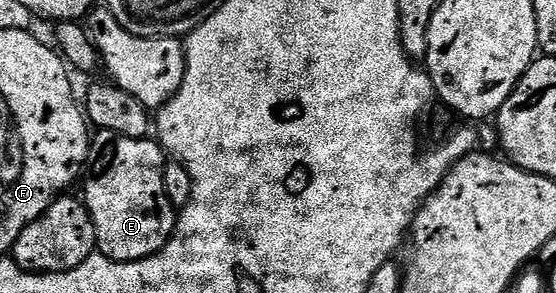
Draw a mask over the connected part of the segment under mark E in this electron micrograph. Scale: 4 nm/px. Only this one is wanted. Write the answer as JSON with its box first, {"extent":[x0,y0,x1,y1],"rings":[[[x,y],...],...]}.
{"extent":[84,131,176,261],"rings":[[[98,131],[90,143],[90,159],[84,170],[86,197],[84,204],[96,227],[97,252],[113,261],[139,261],[160,252],[174,235],[176,210],[164,191],[164,167],[168,160],[161,144],[150,137],[128,139],[112,131]]]}

